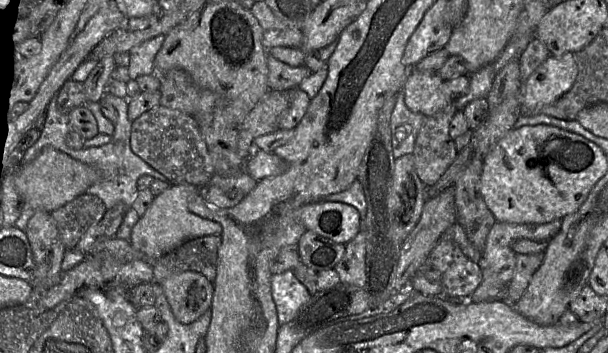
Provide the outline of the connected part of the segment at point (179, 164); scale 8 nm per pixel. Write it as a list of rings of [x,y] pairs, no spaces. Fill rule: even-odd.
[[[159,105],[132,122],[131,150],[153,169],[162,174],[171,185],[188,184],[198,188],[207,185],[214,175],[214,165],[207,145],[193,116]]]

